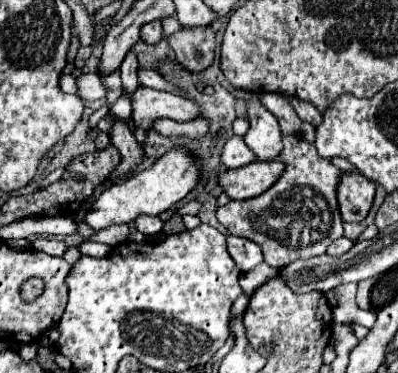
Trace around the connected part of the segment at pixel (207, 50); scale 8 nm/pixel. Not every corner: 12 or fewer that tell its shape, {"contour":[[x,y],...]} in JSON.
{"contour":[[184,27],[170,37],[192,73],[212,65],[214,31]]}

